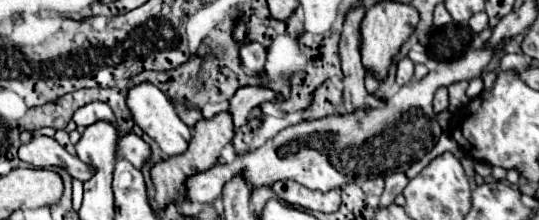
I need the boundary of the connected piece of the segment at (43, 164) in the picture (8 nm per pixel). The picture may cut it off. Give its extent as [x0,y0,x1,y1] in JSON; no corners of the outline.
[18,137,94,181]

